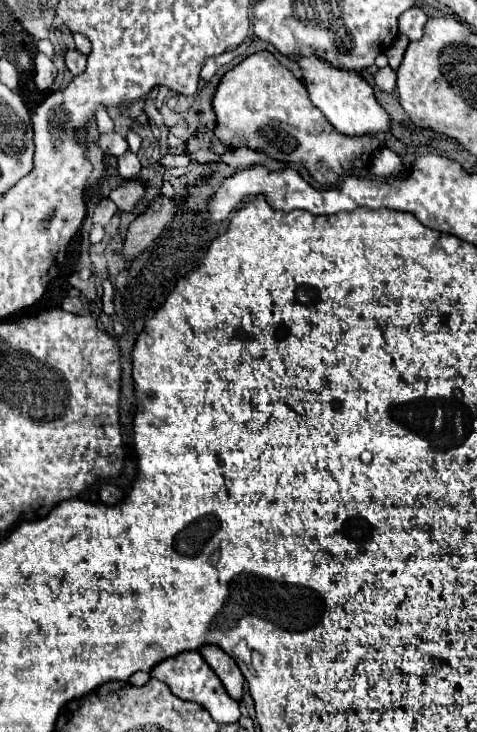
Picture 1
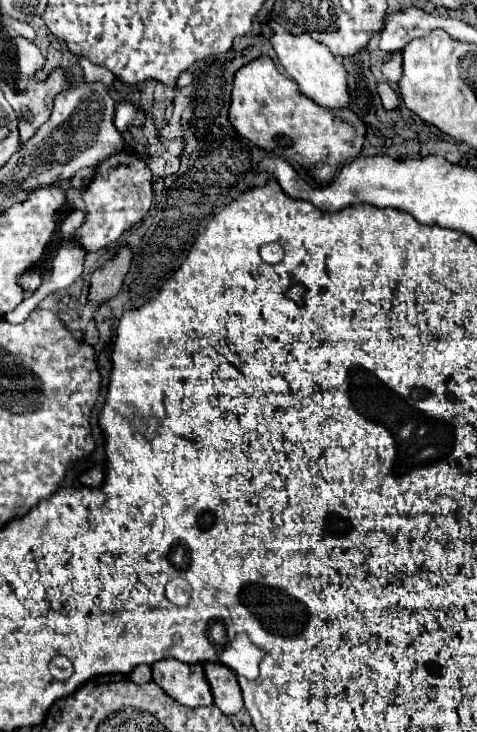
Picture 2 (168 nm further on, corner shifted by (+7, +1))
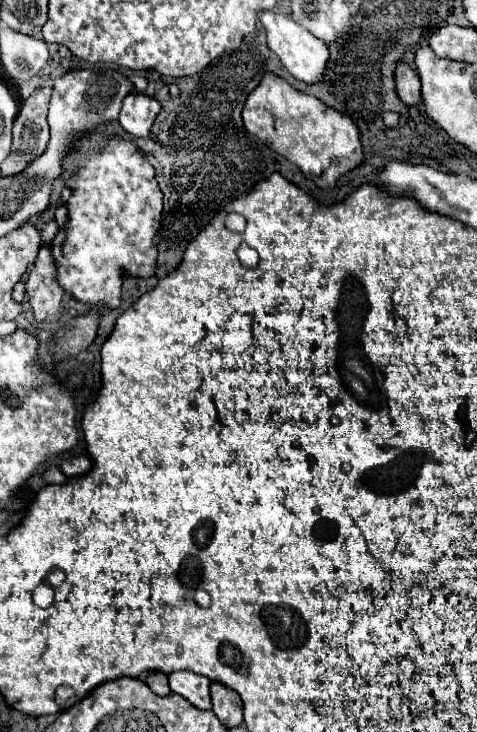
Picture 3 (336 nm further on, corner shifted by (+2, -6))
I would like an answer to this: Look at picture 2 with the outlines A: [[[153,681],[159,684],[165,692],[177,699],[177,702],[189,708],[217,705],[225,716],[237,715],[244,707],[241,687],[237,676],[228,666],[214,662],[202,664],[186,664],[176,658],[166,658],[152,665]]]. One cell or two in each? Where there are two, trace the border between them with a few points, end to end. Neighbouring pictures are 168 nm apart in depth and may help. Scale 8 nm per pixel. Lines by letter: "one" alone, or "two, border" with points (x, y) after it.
A: two, border (203, 665), (203, 673), (212, 695), (213, 704)

